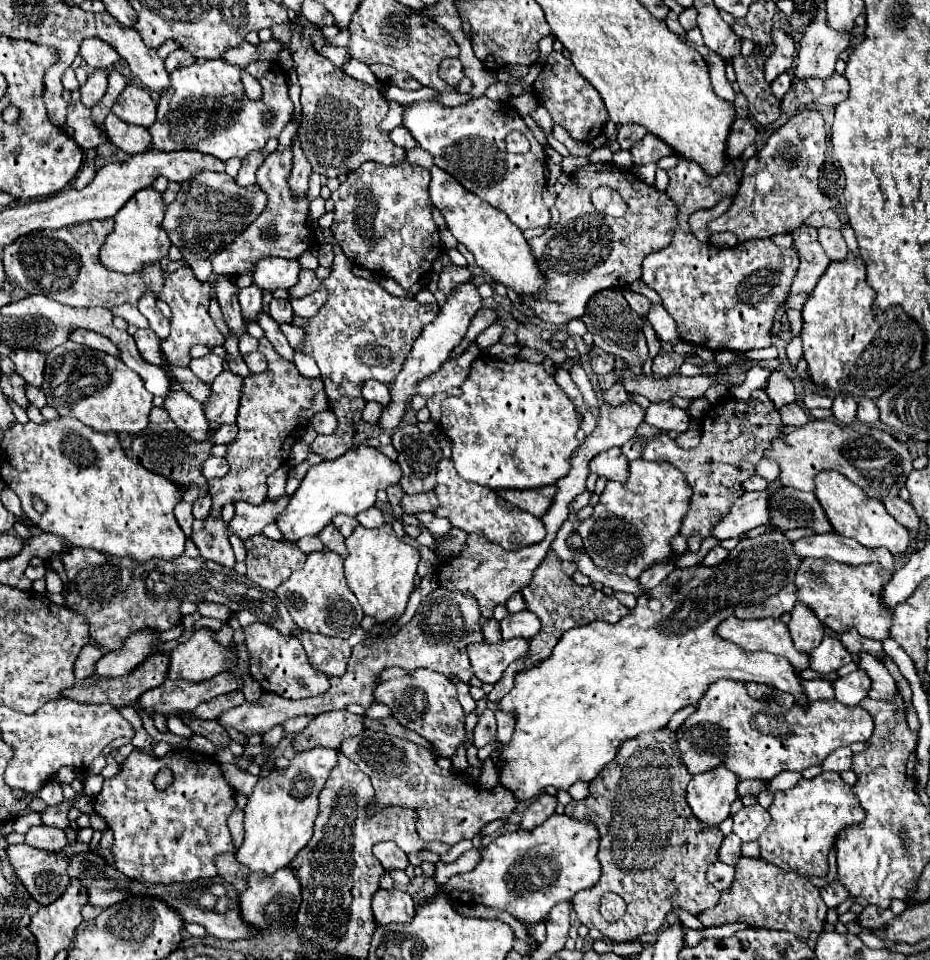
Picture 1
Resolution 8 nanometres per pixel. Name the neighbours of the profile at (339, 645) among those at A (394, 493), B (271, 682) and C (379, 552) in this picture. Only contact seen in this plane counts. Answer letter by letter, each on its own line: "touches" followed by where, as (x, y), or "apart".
A: apart
B: touches (308, 658)
C: apart

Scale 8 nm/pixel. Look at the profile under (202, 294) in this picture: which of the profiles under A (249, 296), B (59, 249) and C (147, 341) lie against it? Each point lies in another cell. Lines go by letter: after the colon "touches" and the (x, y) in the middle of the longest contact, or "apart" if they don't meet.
A: apart
B: touches (162, 286)
C: touches (162, 351)

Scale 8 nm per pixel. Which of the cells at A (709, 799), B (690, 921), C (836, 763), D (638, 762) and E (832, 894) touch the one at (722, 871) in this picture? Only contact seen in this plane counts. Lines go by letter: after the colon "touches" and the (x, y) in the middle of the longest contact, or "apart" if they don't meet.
A: apart
B: apart
C: apart
D: touches (708, 879)
E: apart

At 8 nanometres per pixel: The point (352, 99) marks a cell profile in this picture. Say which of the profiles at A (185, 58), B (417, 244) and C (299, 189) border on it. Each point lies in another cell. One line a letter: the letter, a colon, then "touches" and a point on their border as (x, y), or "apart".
A: apart
B: touches (374, 161)
C: touches (304, 152)

